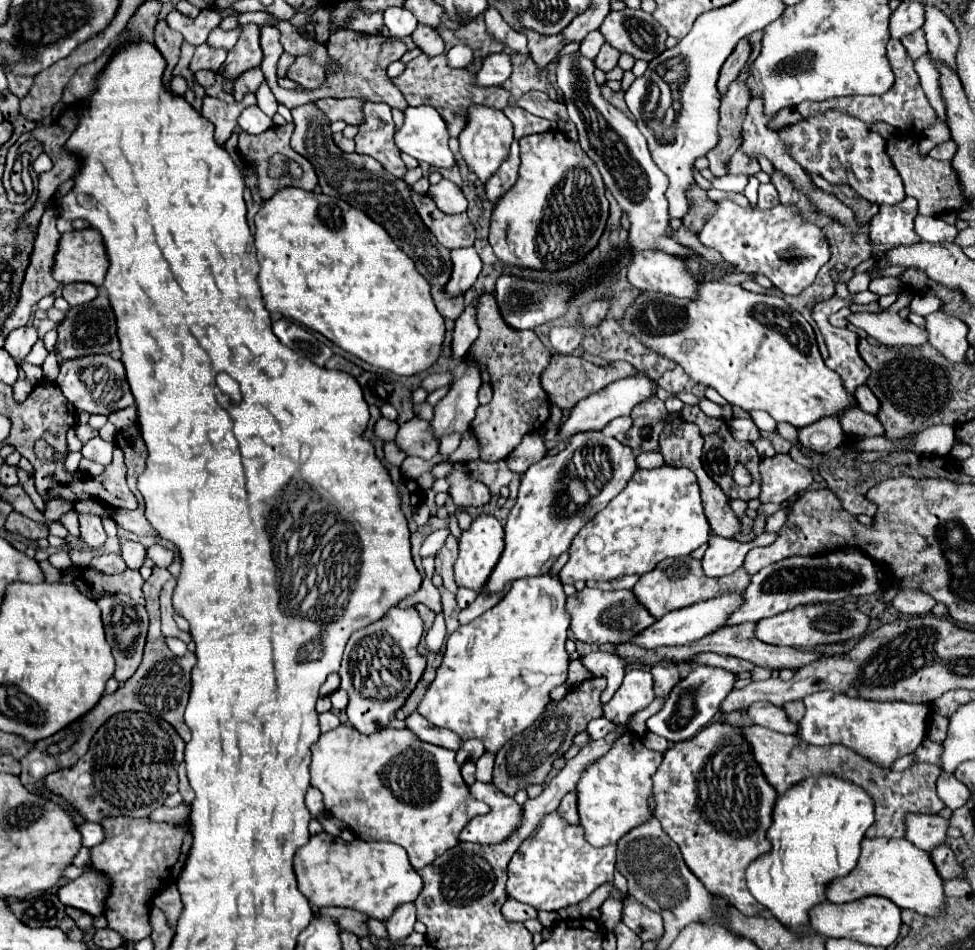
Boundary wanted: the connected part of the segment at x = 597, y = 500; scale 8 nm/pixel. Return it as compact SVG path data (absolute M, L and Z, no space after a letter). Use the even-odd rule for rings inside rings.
M579 432L571 436L571 440L565 444L561 452L553 456L545 456L543 460L529 466L529 470L521 478L517 504L513 506L507 518L505 550L485 584L485 592L487 594L499 592L507 582L527 578L527 576L539 576L543 570L549 570L553 562L565 550L569 550L571 540L579 532L579 528L587 524L627 486L635 470L637 466L631 448L623 446L615 438L603 436L601 432ZM605 454L613 468L609 482L605 482ZM573 476L581 478L589 492L589 500L585 504L573 506L567 488Z

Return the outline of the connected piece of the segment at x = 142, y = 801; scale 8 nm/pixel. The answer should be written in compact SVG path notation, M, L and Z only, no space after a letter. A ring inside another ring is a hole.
M121 712L95 732L87 754L73 768L45 776L43 786L63 796L89 822L101 822L105 816L147 818L179 790L177 766L183 762L183 750L185 742L169 722L145 712Z

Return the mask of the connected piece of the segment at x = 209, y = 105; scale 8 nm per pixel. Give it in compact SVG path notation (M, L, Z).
M254 93L244 96L240 102L227 103L211 96L205 96L203 100L203 116L213 122L215 126L215 140L219 146L225 146L229 136L233 134L237 126L237 118L243 112L243 108L256 105Z

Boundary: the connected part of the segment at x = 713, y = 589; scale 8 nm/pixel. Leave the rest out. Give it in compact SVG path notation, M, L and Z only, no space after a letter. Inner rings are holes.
M679 556L679 558L667 558L655 570L643 574L639 578L639 582L635 584L633 592L635 592L637 600L659 620L667 612L687 608L687 606L691 606L695 602L701 602L701 600L709 600L709 598L713 598L717 594L729 592L731 588L743 590L743 588L747 588L747 584L749 584L749 574L745 572L743 566L737 572L729 574L729 576L707 578L699 560L695 560L691 556Z

